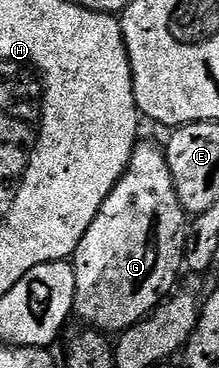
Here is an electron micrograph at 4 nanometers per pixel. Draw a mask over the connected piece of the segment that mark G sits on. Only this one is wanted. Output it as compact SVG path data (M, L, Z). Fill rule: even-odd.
M137 142L118 185L114 185L110 197L106 197L102 209L98 209L98 217L94 217L90 229L86 229L86 237L82 237L70 260L76 278L75 318L80 318L81 324L101 333L127 331L141 319L148 318L173 294L172 286L184 267L186 212L178 201L164 147L144 142Z

